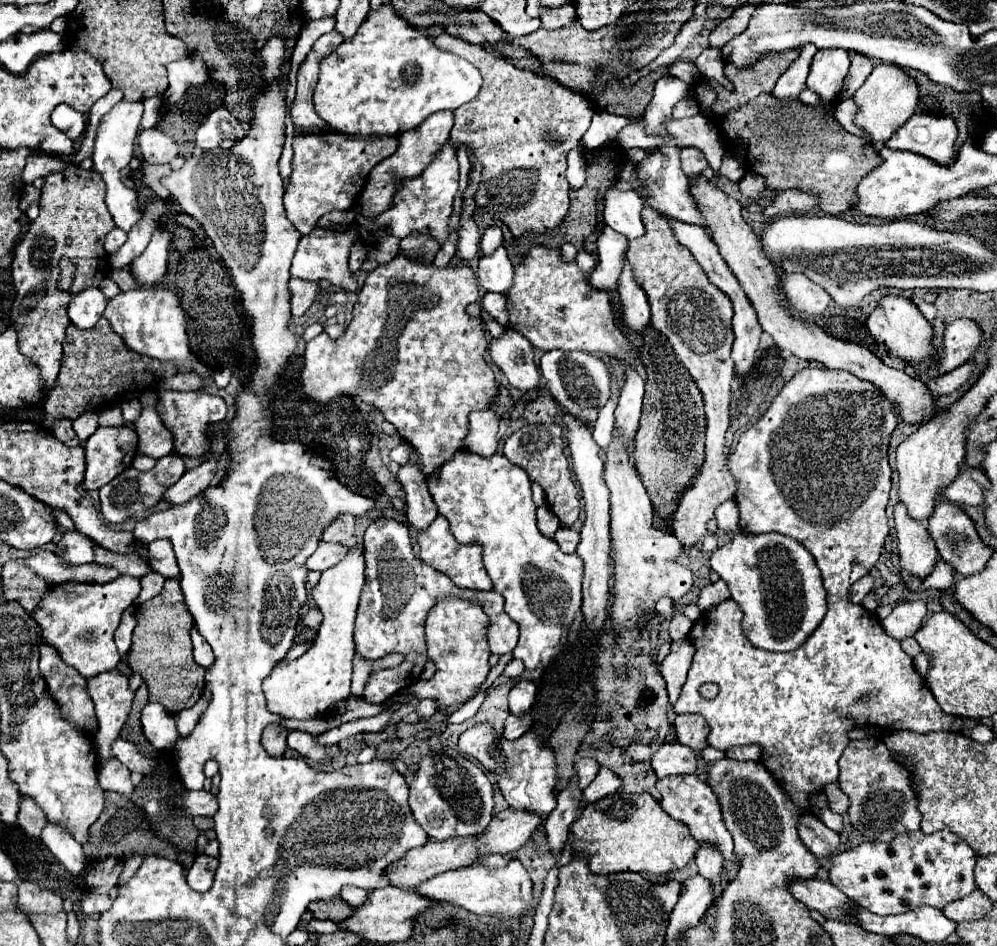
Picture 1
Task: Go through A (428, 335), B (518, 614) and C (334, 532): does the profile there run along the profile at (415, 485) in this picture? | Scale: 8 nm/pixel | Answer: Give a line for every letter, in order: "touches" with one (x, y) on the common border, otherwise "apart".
A: touches (419, 459)
B: touches (431, 496)
C: apart

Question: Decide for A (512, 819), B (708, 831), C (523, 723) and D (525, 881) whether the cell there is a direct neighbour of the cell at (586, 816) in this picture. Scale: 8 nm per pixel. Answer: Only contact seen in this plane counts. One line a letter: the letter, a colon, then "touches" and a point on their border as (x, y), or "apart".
A: apart
B: touches (678, 820)
C: apart
D: apart

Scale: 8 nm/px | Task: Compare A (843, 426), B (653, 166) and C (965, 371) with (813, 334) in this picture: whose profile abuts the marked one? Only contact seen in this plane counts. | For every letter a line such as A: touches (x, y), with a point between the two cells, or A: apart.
A: touches (868, 382)
B: touches (698, 206)
C: touches (930, 390)

